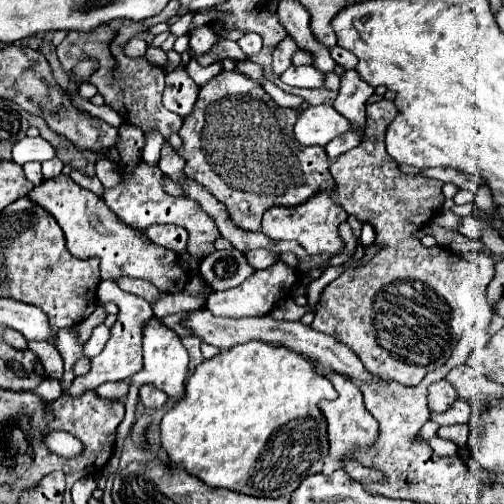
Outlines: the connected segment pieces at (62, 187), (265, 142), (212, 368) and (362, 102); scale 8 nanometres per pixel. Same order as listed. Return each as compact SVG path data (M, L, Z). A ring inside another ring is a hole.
M60 174L58 178L44 180L40 186L32 188L26 198L32 204L50 212L66 236L66 248L76 258L100 258L100 276L102 280L116 282L122 276L128 278L142 278L152 282L158 290L178 294L182 290L182 282L186 282L188 274L180 270L176 262L176 252L162 248L150 242L144 234L134 232L130 226L120 222L116 214L98 198L94 192L78 186L70 176ZM184 274L184 278L180 278Z
M222 70L206 86L200 88L198 102L190 116L184 118L184 124L178 132L182 138L182 148L178 154L186 160L186 176L204 184L220 202L224 202L242 230L258 232L262 230L262 216L272 206L300 206L308 202L318 192L334 192L334 178L328 172L328 156L322 146L302 146L294 138L294 124L302 110L278 106L258 82L240 74Z
M252 340L240 346L234 346L230 350L222 350L218 356L204 360L200 366L196 366L194 374L186 380L186 394L180 402L174 404L174 408L170 408L160 424L160 432L162 432L162 448L168 452L170 460L176 466L182 466L188 474L198 476L202 482L216 486L216 488L230 488L234 492L242 492L248 496L260 496L260 498L278 498L278 496L290 496L302 482L302 478L306 478L308 474L316 474L322 472L322 464L324 458L328 456L328 424L326 418L318 406L320 400L324 398L338 398L338 392L334 390L332 382L328 382L328 378L324 374L320 374L316 370L316 362L306 358L304 354L290 350L286 346L272 346L268 342L262 340Z
M346 72L340 78L342 86L338 92L338 98L334 102L334 108L338 112L342 112L342 116L350 118L350 122L354 122L354 126L364 126L364 108L366 108L366 100L374 94L374 88L370 84L366 84L356 72Z

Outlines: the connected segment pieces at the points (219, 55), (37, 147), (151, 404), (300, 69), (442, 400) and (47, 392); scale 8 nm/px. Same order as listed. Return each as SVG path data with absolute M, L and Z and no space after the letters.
M218 40L208 54L204 54L204 56L198 58L198 62L200 62L202 66L208 66L208 64L218 62L218 60L224 60L224 58L248 60L248 54L244 54L244 52L238 48L238 44L232 42L232 40Z
M42 136L38 138L24 138L22 142L14 144L12 158L16 164L26 164L26 162L46 162L48 158L56 158L54 146L44 140Z
M144 384L144 386L140 388L140 402L142 402L146 408L162 408L166 400L168 400L168 396L162 394L162 390L158 390L158 388L152 386L152 384Z
M290 66L280 78L288 86L298 88L322 88L326 80L324 72L320 72L316 66Z
M438 380L434 384L430 384L428 388L428 402L430 402L430 410L440 414L446 412L454 402L458 400L458 392L452 384L448 384L446 380Z
M46 376L46 378L42 380L42 384L40 384L40 388L36 390L36 394L40 394L44 400L56 400L56 398L62 394L62 386L60 386L58 380Z

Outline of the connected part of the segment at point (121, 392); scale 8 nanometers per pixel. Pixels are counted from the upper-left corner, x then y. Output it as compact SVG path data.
M110 382L110 384L102 384L100 388L96 388L96 394L100 394L100 398L124 398L128 394L128 384L126 382Z

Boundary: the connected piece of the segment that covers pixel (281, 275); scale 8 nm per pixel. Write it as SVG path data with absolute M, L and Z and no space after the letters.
M274 264L270 268L254 272L250 278L247 278L240 286L224 290L224 292L212 292L206 300L206 308L214 314L214 316L222 316L222 318L246 318L246 316L266 316L274 304L282 298L290 296L290 288L296 282L298 274L294 268L286 266L286 264Z

